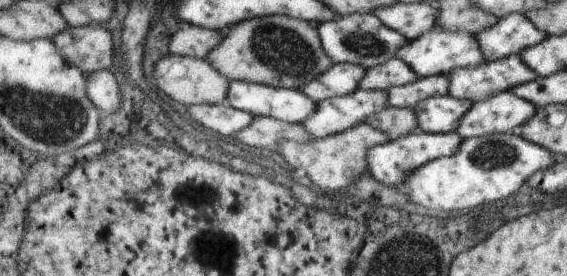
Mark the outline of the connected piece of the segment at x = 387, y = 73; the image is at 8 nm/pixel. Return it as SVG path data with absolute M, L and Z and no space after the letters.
M394 58L394 60L388 60L386 64L378 64L374 68L366 69L358 87L362 91L386 91L391 87L412 83L418 78L418 74L406 61Z

